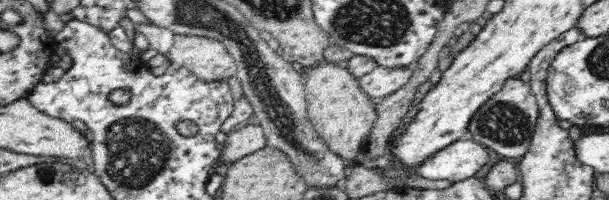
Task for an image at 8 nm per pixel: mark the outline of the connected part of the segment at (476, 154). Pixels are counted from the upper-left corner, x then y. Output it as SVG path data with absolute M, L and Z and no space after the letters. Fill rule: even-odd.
M466 136L440 150L432 158L426 158L414 171L428 180L449 180L455 183L473 177L489 158L486 146Z

